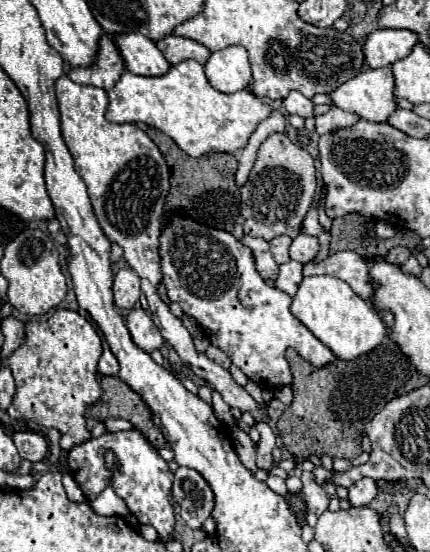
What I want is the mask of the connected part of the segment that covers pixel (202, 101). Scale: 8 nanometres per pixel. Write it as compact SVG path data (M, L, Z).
M192 59L170 65L170 71L164 75L158 75L158 77L140 77L130 71L124 71L120 75L118 83L108 91L108 99L110 99L108 111L106 111L108 121L112 121L112 123L146 123L150 127L156 127L162 133L166 133L190 157L200 157L204 153L214 153L214 151L234 153L238 149L244 149L248 143L248 137L252 135L256 125L260 121L264 121L272 111L270 105L266 105L264 101L260 101L256 95L252 95L246 89L230 93L230 95L216 91L214 87L210 87L210 83L204 75L204 67Z

